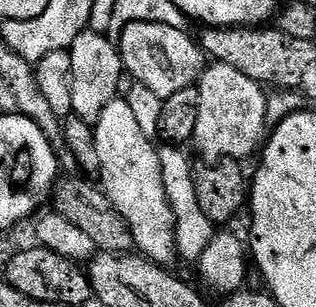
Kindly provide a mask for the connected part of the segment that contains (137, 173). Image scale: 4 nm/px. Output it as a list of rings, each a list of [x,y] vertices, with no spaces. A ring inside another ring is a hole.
[[[116,99],[108,103],[105,111],[93,123],[95,142],[97,143],[97,159],[99,160],[98,180],[101,179],[103,193],[117,207],[119,214],[129,223],[129,231],[133,231],[135,249],[149,261],[157,265],[170,266],[171,260],[176,260],[174,212],[166,197],[165,183],[162,182],[161,159],[156,142],[141,132],[133,110],[129,108],[126,99]]]

